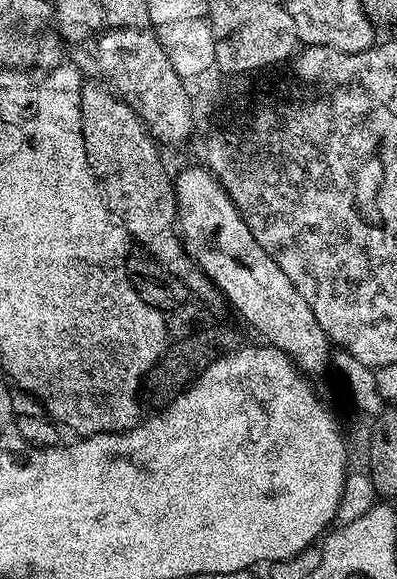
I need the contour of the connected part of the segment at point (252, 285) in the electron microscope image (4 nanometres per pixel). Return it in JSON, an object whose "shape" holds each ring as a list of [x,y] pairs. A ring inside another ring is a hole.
{"shape":[[[205,165],[190,166],[173,179],[178,202],[178,226],[187,253],[203,274],[228,298],[239,316],[259,334],[263,343],[280,348],[307,376],[331,369],[332,343],[312,316],[308,300],[296,292],[292,280],[280,272],[280,264],[256,244],[256,236],[244,224],[236,204]]]}

